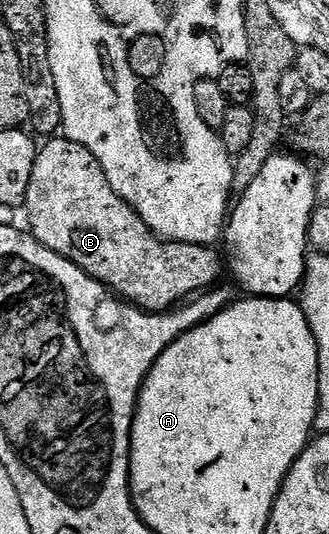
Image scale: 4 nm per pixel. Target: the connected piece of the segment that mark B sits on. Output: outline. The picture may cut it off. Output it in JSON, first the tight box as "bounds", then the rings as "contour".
{"bounds":[25,136,225,314],"contour":[[[55,136],[39,146],[39,155],[33,164],[33,176],[29,180],[29,192],[25,203],[29,232],[45,248],[65,256],[77,268],[93,276],[101,284],[105,284],[124,302],[138,306],[153,314],[161,314],[165,310],[174,310],[176,306],[200,295],[204,290],[212,289],[215,282],[225,274],[225,262],[218,249],[210,246],[194,246],[184,242],[169,242],[153,233],[141,216],[131,205],[107,182],[105,172],[89,152],[81,144],[69,140],[66,136]]]}

